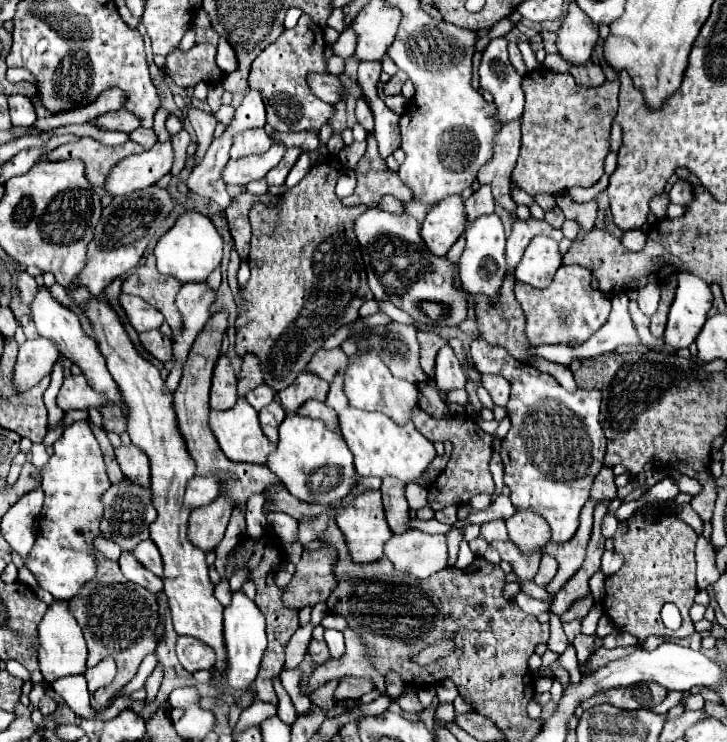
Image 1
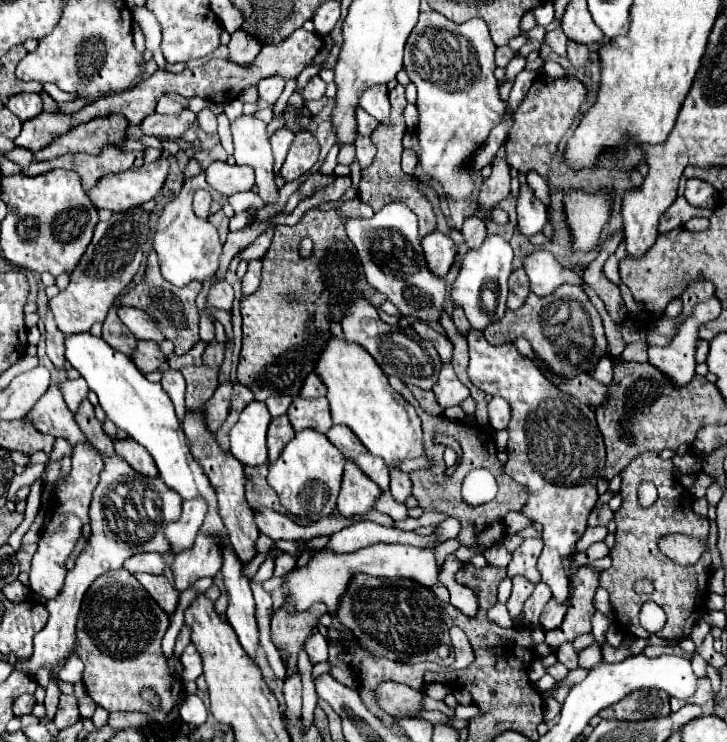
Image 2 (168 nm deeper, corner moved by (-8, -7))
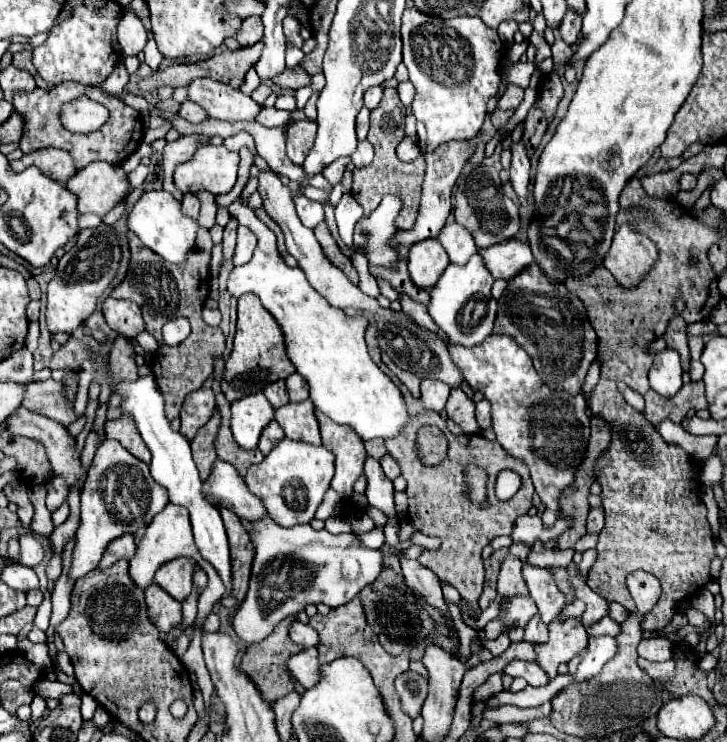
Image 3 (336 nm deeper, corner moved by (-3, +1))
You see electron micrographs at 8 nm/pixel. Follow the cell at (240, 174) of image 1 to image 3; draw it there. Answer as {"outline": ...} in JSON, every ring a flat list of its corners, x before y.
{"outline":[[206,145,194,153,194,157,174,171,174,185,182,193,210,191,214,195,228,193,236,183,238,153,224,149,224,145]]}

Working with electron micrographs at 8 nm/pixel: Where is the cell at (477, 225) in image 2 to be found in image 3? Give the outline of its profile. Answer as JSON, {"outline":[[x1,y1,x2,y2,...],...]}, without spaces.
{"outline":[[448,223,442,233,438,235,440,245,446,249,450,263,454,265,466,265,466,261,476,253,476,243,470,233,458,223]]}

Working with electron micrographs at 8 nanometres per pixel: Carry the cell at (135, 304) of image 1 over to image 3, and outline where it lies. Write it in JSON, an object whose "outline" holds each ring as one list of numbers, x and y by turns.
{"outline":[[106,297,102,303,102,313,108,327,122,337,134,339,138,333,144,331,144,319,134,301]]}

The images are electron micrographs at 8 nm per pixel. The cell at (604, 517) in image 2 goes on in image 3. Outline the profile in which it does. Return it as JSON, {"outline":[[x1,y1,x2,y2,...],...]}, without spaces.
{"outline":[[598,507,598,509,590,509,588,513,588,533,594,533,598,535,604,527,604,511]]}

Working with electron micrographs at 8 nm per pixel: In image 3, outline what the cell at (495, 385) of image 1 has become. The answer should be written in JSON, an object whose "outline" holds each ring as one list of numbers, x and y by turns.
{"outline":[[484,399,480,403,476,403,476,421,480,425,480,429,488,429,492,425,492,417,490,417,490,403,486,403]]}

